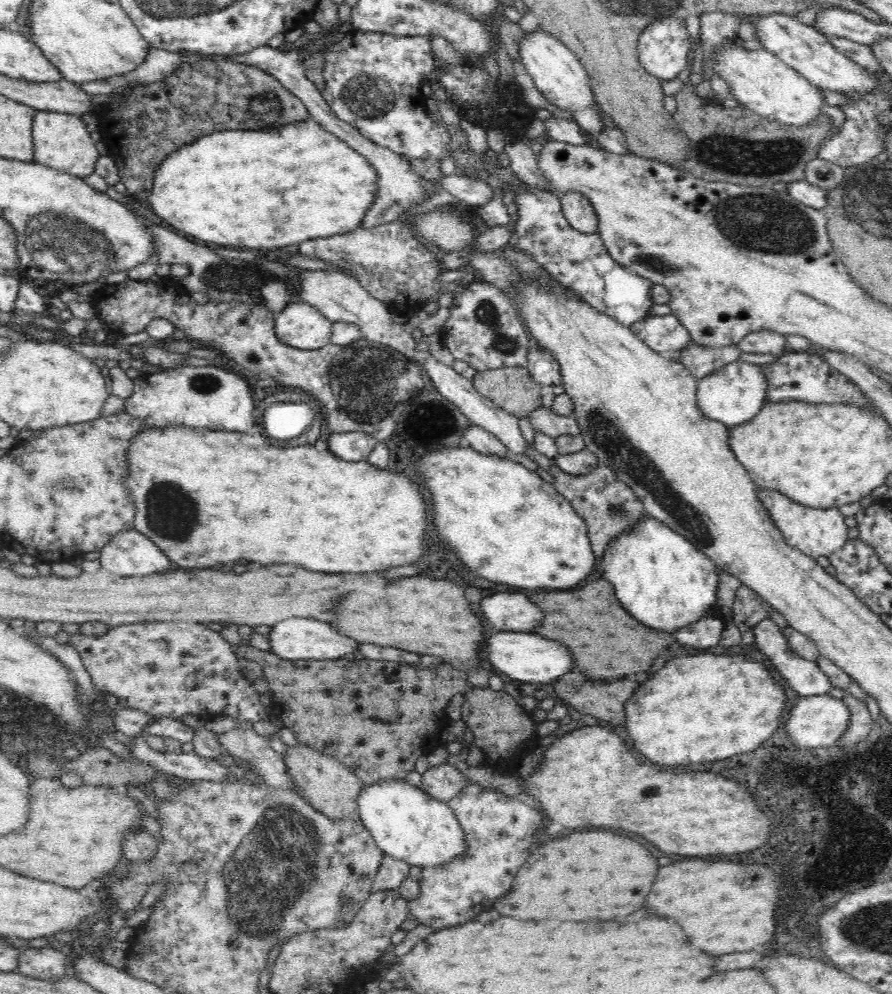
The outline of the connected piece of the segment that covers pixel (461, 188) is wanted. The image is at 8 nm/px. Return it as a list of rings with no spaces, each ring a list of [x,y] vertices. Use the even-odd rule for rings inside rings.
[[[456,174],[444,175],[441,178],[439,188],[437,186],[435,188],[444,188],[446,192],[449,192],[452,196],[456,196],[461,202],[474,207],[490,202],[494,196],[492,187],[486,181]]]

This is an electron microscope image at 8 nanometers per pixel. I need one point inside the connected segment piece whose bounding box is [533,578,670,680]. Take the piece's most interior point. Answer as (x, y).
(608, 647)

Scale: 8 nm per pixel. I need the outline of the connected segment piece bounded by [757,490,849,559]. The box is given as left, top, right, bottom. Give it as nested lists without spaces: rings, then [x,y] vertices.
[[[760,490],[757,492],[762,506],[766,507],[768,514],[778,530],[783,534],[788,546],[797,548],[810,558],[819,556],[829,557],[834,551],[840,550],[848,542],[848,526],[844,523],[844,515],[838,508],[826,508],[802,506],[790,500],[783,494],[772,490]]]

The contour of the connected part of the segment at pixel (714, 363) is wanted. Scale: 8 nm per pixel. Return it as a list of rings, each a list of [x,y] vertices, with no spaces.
[[[692,342],[684,350],[678,352],[678,363],[688,369],[694,378],[702,379],[712,374],[714,370],[738,361],[742,351],[736,345],[724,347],[706,347]]]

